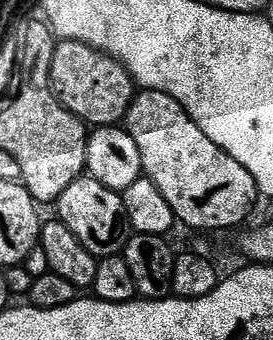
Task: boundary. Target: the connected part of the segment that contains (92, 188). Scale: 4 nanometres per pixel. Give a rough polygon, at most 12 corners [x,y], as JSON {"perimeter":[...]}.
{"perimeter":[[88,174],[55,202],[90,257],[135,235],[124,195]]}

